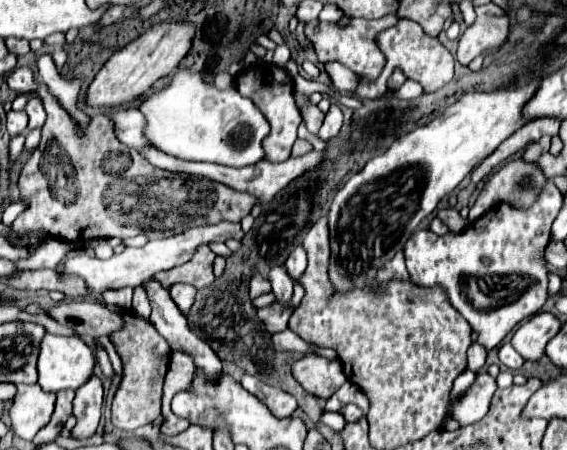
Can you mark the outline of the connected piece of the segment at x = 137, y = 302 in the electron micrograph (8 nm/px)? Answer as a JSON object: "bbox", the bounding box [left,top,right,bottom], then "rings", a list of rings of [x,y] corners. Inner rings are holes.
{"bbox":[132,288,150,320],"rings":[[[136,288],[134,290],[134,298],[132,298],[132,310],[136,316],[148,320],[150,316],[150,302],[148,302],[148,296],[146,296],[146,290],[144,288]]]}

